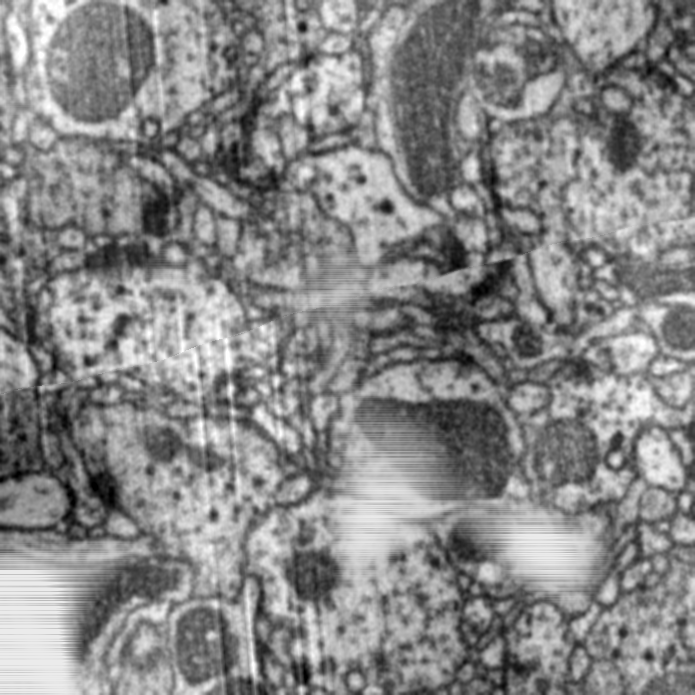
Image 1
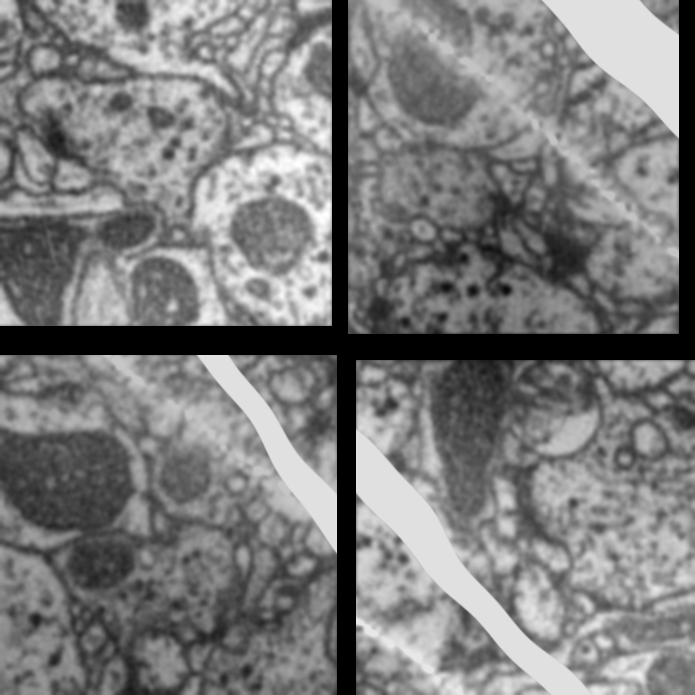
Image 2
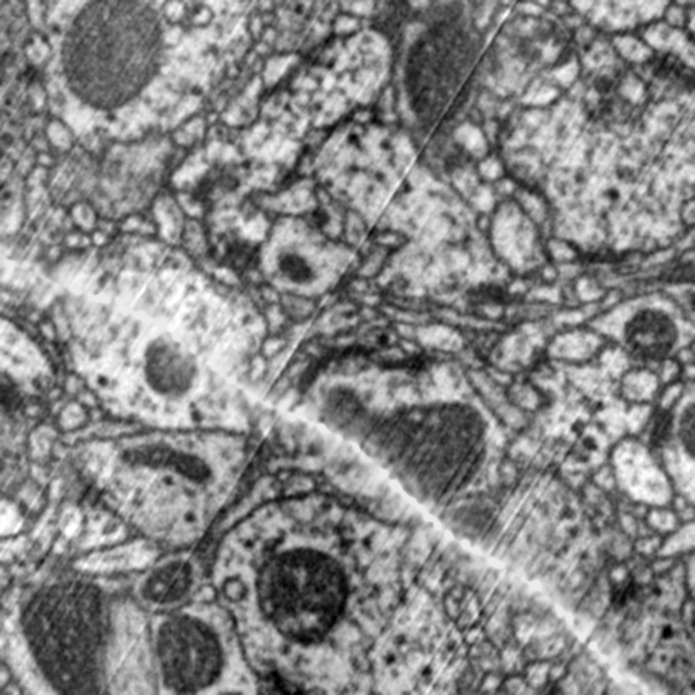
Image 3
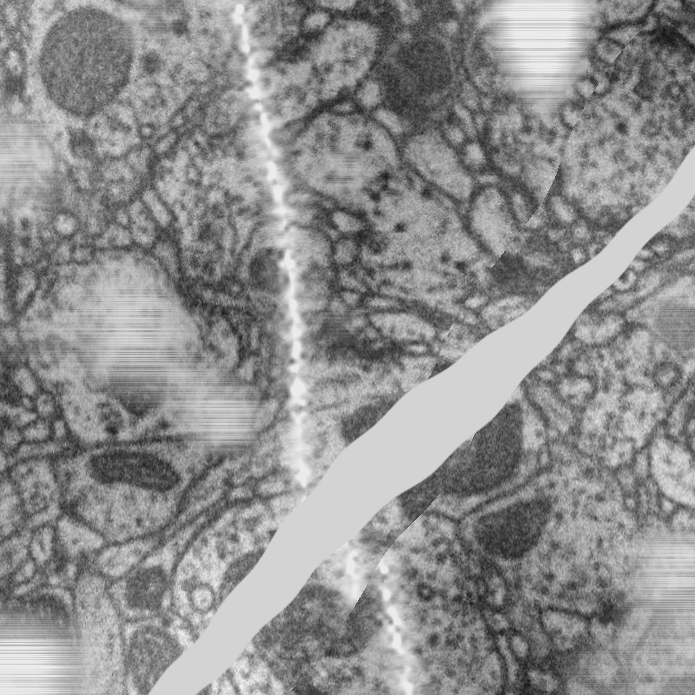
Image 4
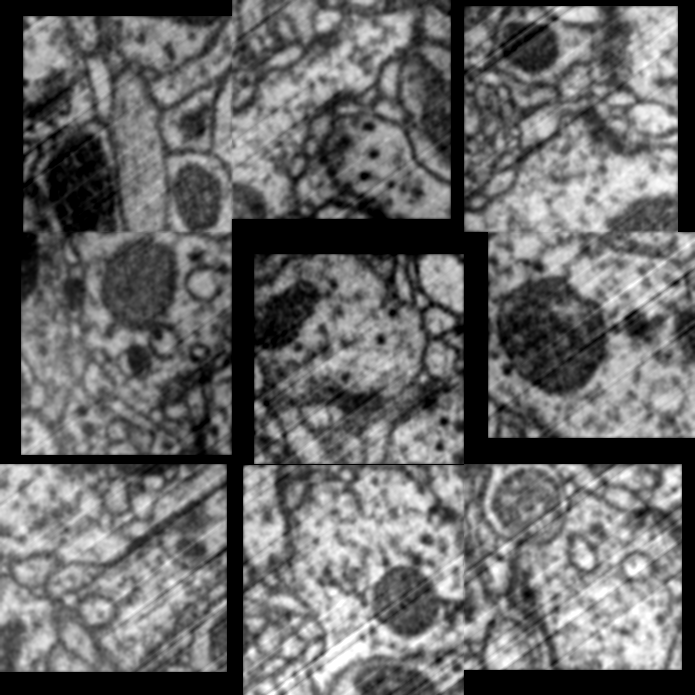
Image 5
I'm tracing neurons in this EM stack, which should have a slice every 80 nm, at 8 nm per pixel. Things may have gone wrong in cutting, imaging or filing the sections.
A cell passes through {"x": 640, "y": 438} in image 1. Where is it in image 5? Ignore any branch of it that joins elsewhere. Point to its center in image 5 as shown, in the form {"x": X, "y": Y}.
{"x": 451, "y": 284}

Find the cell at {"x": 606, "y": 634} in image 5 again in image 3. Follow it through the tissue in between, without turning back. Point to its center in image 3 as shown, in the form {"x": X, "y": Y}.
{"x": 616, "y": 180}

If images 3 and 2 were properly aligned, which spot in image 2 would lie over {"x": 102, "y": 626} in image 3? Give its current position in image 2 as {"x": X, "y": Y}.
{"x": 74, "y": 267}

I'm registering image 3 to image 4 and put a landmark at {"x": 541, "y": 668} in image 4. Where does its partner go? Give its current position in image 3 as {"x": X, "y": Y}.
{"x": 514, "y": 675}

